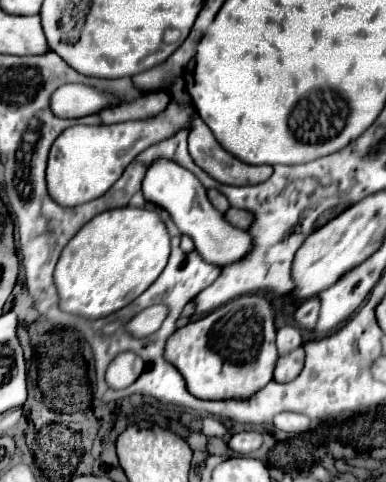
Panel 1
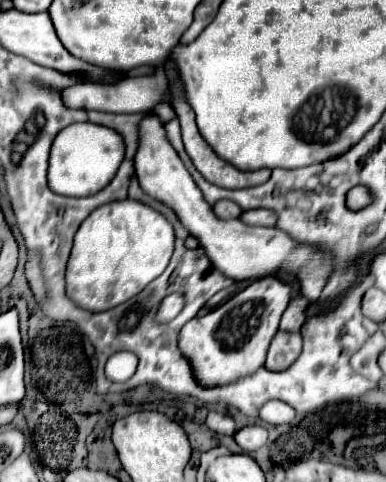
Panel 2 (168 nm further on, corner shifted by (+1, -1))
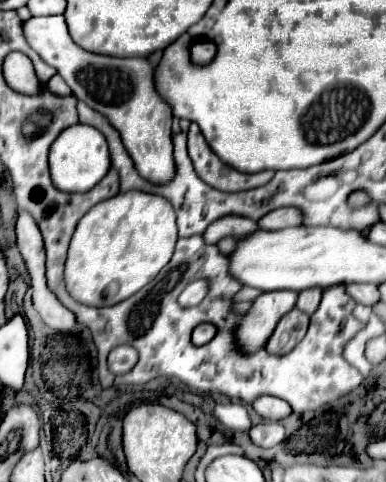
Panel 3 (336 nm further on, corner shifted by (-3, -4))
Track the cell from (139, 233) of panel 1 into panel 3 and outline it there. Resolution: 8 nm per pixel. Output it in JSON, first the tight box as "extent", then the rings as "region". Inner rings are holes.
{"extent":[65,191,175,305],"region":[[[143,191],[117,193],[79,221],[65,263],[67,291],[83,305],[117,305],[143,289],[171,261],[175,243],[175,211],[167,199]]]}

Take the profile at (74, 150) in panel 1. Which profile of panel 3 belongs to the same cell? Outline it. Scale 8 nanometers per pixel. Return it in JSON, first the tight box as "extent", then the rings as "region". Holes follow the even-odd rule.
{"extent":[49,123,111,193],"region":[[[77,123],[69,129],[61,131],[61,135],[53,141],[49,151],[49,169],[53,185],[63,193],[87,193],[91,191],[109,171],[111,159],[105,143],[105,135],[95,127]]]}

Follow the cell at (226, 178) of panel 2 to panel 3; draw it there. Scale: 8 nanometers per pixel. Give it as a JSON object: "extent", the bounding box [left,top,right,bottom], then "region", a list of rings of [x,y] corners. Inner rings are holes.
{"extent":[187,123,275,193],"region":[[[191,123],[189,133],[187,133],[189,141],[187,141],[187,149],[189,149],[189,157],[193,161],[193,167],[197,171],[197,175],[211,187],[219,189],[219,191],[227,191],[227,193],[235,193],[235,191],[247,191],[247,189],[255,189],[261,187],[265,183],[269,183],[269,179],[275,175],[275,171],[261,171],[261,173],[237,173],[235,169],[231,169],[229,165],[225,165],[205,143],[205,137],[201,135],[197,123]]]}

